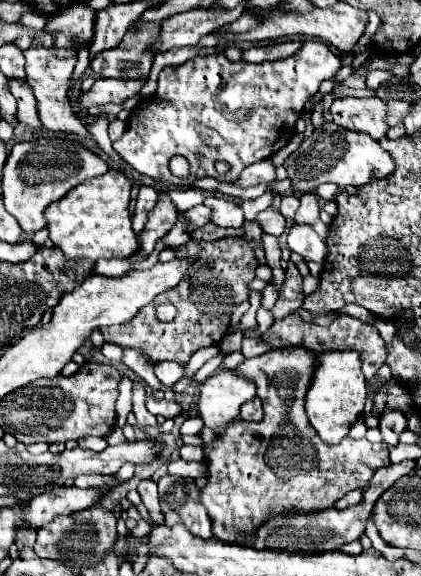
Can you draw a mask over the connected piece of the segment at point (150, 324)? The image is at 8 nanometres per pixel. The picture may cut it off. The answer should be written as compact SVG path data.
M225 238L213 242L189 240L185 246L177 248L177 258L191 260L189 270L177 288L159 294L153 302L153 306L165 302L177 306L175 320L167 324L159 322L155 312L151 312L151 306L145 306L131 322L99 328L105 342L117 344L121 348L137 348L151 362L169 360L177 364L187 364L197 350L217 346L221 342L229 328L231 312L249 298L247 284L255 278L255 268L259 266L253 250L241 238Z

